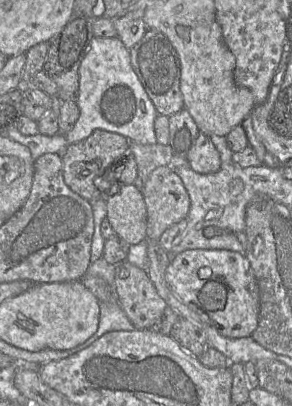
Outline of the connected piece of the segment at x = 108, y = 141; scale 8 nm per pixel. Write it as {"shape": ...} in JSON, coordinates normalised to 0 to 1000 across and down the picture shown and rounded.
{"shape":[[[329,318],[305,337],[233,357],[233,365],[209,389],[216,399],[219,446],[250,473],[291,493],[305,498],[329,495],[342,490],[342,473],[325,456],[325,441],[353,433],[356,424],[366,426],[380,409],[384,419],[411,401],[421,401],[425,387],[432,387],[442,374],[445,347],[432,337],[404,328]]]}

